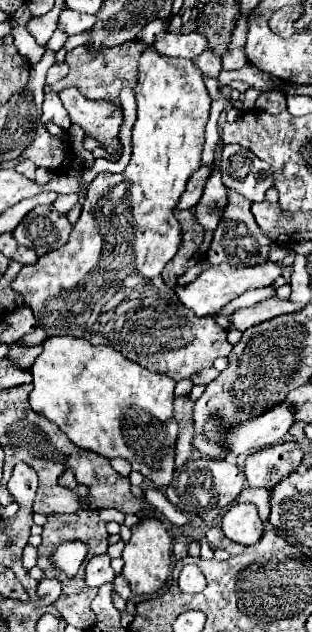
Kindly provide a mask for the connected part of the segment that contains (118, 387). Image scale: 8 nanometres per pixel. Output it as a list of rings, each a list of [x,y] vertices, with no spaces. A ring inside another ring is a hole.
[[[49,337],[43,343],[41,355],[31,365],[33,391],[29,403],[33,411],[53,421],[77,447],[95,451],[103,457],[125,457],[133,469],[143,473],[155,487],[165,487],[173,479],[173,453],[177,439],[177,423],[173,421],[173,389],[175,381],[167,375],[151,373],[141,365],[131,363],[111,347],[91,345],[77,337]]]

